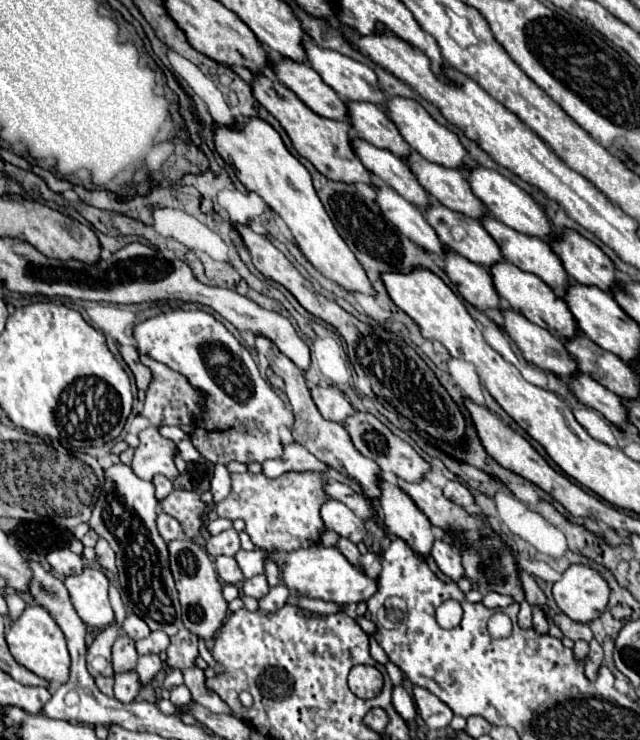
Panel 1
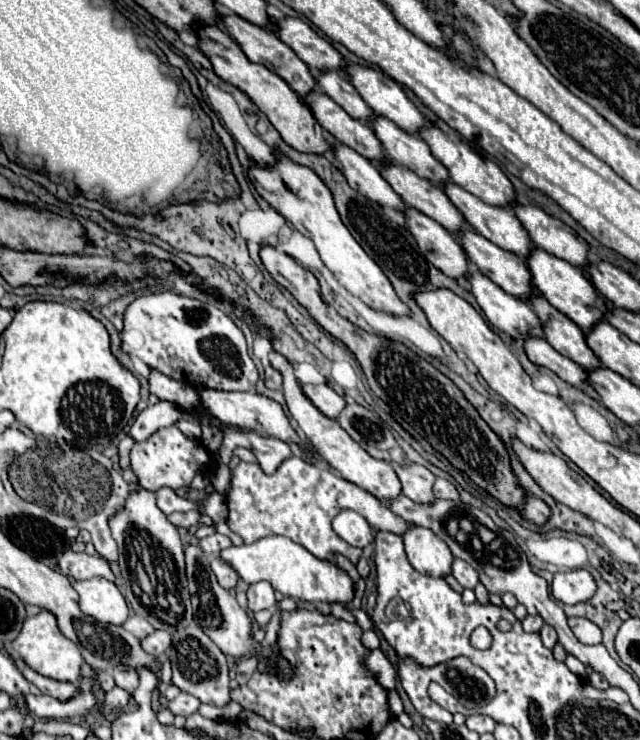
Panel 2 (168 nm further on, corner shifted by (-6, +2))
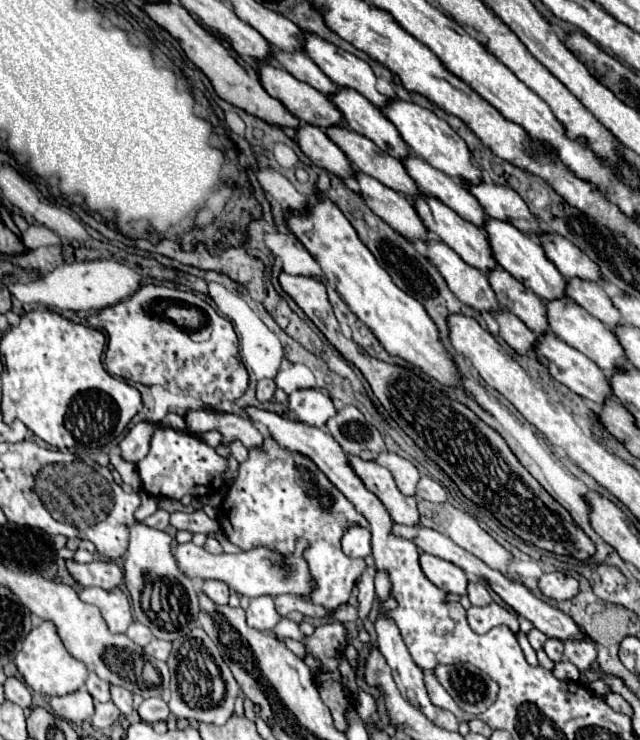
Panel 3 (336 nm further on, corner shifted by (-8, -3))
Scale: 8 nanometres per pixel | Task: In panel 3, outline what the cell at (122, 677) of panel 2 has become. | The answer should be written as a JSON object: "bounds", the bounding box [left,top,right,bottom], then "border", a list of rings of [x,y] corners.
{"bounds":[110,685,134,715],"border":[[[112,685],[110,687],[112,691],[112,701],[116,703],[116,707],[120,709],[122,715],[130,715],[134,711],[134,705],[132,705],[132,693],[120,685]]]}

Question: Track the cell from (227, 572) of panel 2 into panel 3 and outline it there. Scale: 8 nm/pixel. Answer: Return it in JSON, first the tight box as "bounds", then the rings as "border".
{"bounds":[202,579,228,605],"border":[[[208,579],[202,583],[202,591],[218,605],[226,605],[228,603],[228,585],[224,581],[216,581],[216,579]]]}

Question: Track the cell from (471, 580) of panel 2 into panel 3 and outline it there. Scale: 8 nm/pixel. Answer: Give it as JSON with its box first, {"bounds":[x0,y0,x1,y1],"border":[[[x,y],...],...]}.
{"bounds":[466,579,492,605],"border":[[[470,579],[466,591],[468,591],[468,599],[472,601],[472,605],[488,605],[492,601],[486,585],[480,583],[478,579]]]}

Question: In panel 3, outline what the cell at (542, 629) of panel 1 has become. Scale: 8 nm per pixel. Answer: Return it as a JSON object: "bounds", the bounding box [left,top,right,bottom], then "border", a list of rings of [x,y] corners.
{"bounds":[542,639,562,661],"border":[[[546,639],[546,643],[544,643],[544,647],[542,647],[544,651],[546,651],[546,655],[552,659],[552,661],[560,661],[562,659],[562,641],[560,639]]]}

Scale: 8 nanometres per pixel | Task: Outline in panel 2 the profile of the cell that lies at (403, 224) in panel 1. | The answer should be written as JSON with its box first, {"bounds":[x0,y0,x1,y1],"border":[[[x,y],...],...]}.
{"bounds":[332,140,406,210],"border":[[[338,140],[332,142],[332,154],[342,168],[344,178],[350,182],[350,186],[354,190],[364,194],[372,202],[388,206],[392,210],[406,208],[402,198],[398,198],[398,194],[394,194],[390,184],[382,178],[382,174],[378,172],[378,168],[370,160],[366,160],[364,156],[360,156],[358,152],[354,152],[352,148],[344,146]]]}

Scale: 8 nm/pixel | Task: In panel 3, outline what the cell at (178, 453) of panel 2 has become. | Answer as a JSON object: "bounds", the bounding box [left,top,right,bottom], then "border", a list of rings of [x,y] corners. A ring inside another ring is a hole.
{"bounds":[136,427,228,499],"border":[[[158,427],[152,435],[150,453],[140,463],[136,463],[144,491],[152,497],[170,497],[170,499],[182,499],[182,495],[186,493],[208,495],[212,489],[222,485],[226,465],[228,465],[226,459],[220,457],[198,435],[182,433],[172,427]],[[216,473],[218,473],[218,483],[216,483]]]}

